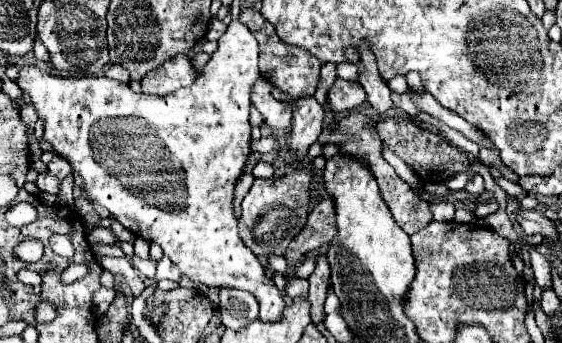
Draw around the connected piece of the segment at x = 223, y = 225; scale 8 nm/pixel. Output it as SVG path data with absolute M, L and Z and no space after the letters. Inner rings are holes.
M238 17L232 19L232 23L228 25L226 33L218 39L218 49L216 53L210 57L210 61L206 63L206 67L202 71L198 71L194 83L190 87L178 89L176 93L170 93L168 97L152 97L152 95L144 95L144 93L134 93L130 89L128 83L122 81L114 81L108 77L82 77L82 79L64 79L64 77L54 77L46 71L42 71L40 67L32 65L32 67L22 67L20 69L20 79L18 79L18 87L22 91L26 91L32 97L32 105L38 109L38 117L44 119L46 129L44 129L44 139L54 147L54 151L62 157L66 157L66 161L72 165L74 171L80 173L80 177L84 179L84 189L86 189L86 197L102 207L106 207L114 219L118 219L128 231L132 231L134 235L150 241L150 243L158 243L164 251L164 255L186 275L190 277L194 283L206 285L206 287L234 287L234 289L244 289L250 291L258 303L260 303L260 317L262 321L274 321L276 317L280 317L282 309L284 309L284 299L280 295L280 291L276 289L276 285L264 275L262 265L258 263L258 259L246 249L246 245L242 243L240 235L238 235L238 227L236 227L236 217L232 211L232 199L234 199L234 183L238 181L244 163L250 155L250 123L248 123L248 111L252 107L250 103L250 89L256 83L256 79L260 79L260 71L258 71L258 45L254 35L250 33L250 29L246 25L240 23Z

